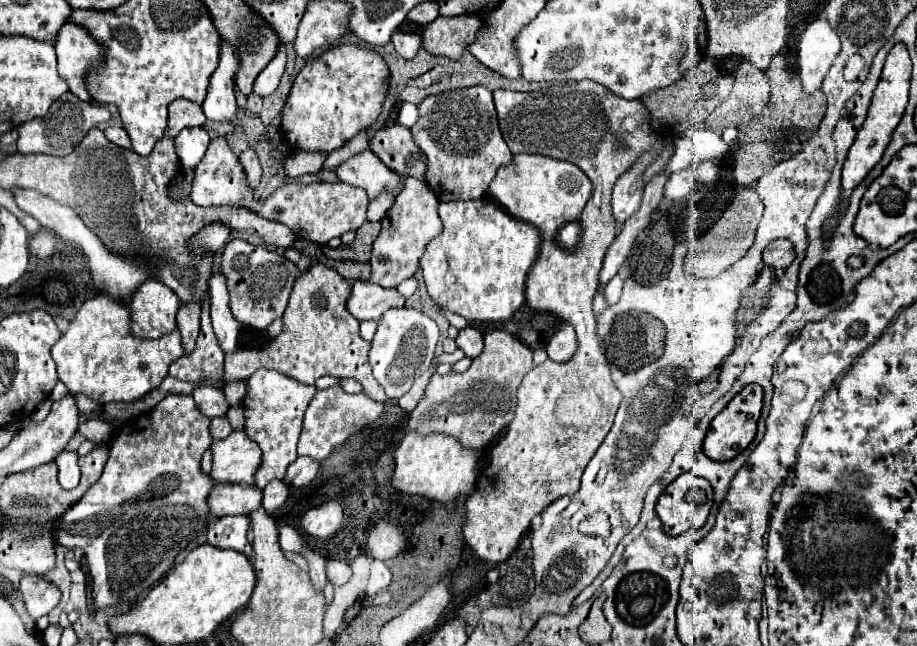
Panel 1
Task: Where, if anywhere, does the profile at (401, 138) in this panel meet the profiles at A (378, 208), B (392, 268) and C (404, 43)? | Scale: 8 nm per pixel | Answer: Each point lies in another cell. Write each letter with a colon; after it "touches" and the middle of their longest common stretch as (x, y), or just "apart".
A: apart
B: touches (414, 177)
C: apart

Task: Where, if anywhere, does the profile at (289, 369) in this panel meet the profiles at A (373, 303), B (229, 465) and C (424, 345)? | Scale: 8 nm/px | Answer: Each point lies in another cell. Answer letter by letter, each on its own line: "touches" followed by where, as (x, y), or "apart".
A: touches (346, 306)
B: apart
C: touches (373, 373)

